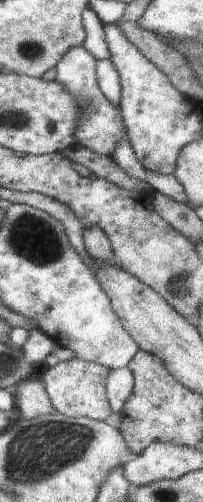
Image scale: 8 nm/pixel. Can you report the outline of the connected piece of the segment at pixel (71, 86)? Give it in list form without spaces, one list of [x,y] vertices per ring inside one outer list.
[[[82,45],[72,47],[55,68],[56,81],[72,95],[72,99],[78,105],[78,127],[76,127],[78,144],[92,149],[98,155],[112,155],[120,137],[127,135],[127,131],[122,117],[118,115],[118,109],[104,97],[104,93],[98,87],[94,56]]]

